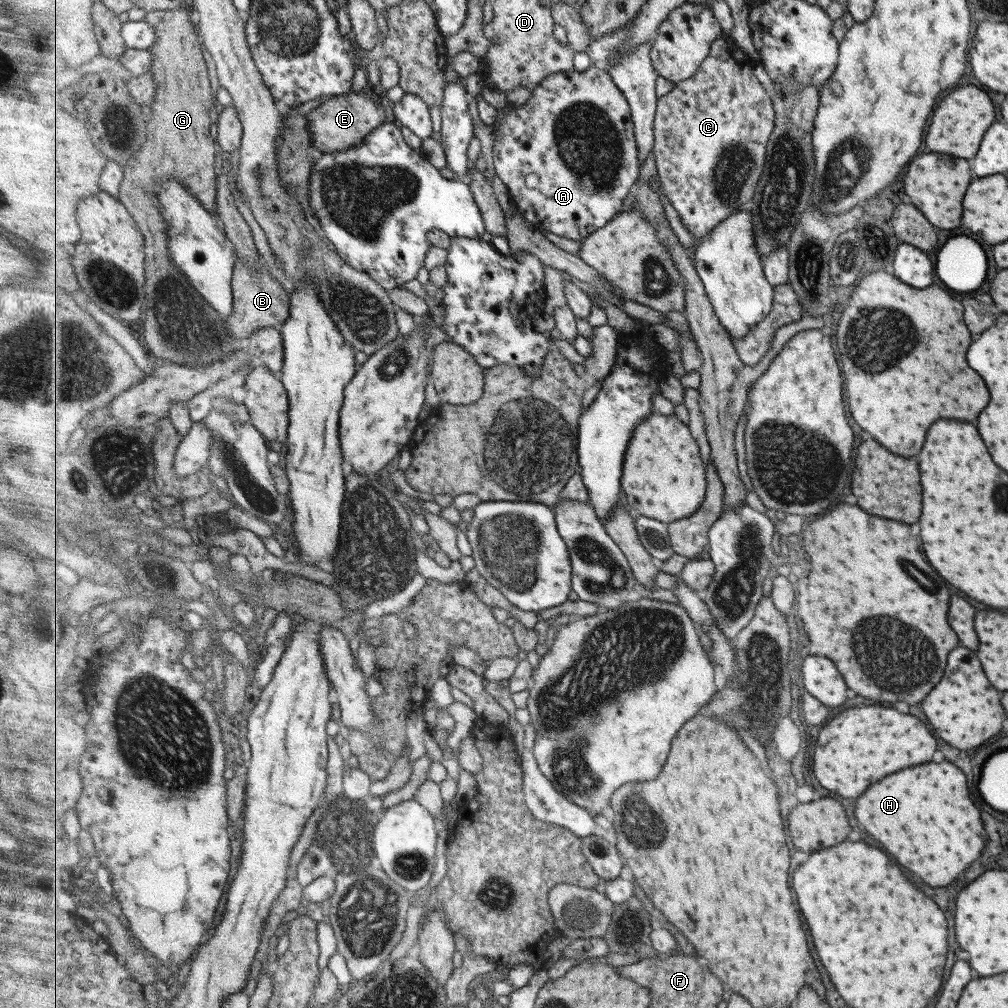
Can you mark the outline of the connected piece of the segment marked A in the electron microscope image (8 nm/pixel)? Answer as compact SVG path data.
M591 65L586 71L571 69L550 74L545 80L541 81L532 90L532 95L527 102L514 107L506 107L506 117L498 126L497 138L494 146L494 167L496 175L508 189L508 196L512 207L519 214L523 215L533 226L541 232L550 232L566 239L580 242L593 235L597 230L607 226L617 216L623 214L621 206L623 200L632 194L640 178L640 149L636 141L634 130L634 120L632 117L632 108L628 98L621 92L617 83L613 80L611 73L607 69L602 69Z

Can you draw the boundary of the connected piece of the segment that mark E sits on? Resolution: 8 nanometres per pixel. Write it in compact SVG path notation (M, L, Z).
M371 91L351 92L327 99L308 114L312 143L322 153L342 151L360 144L373 129L391 119L390 109Z

